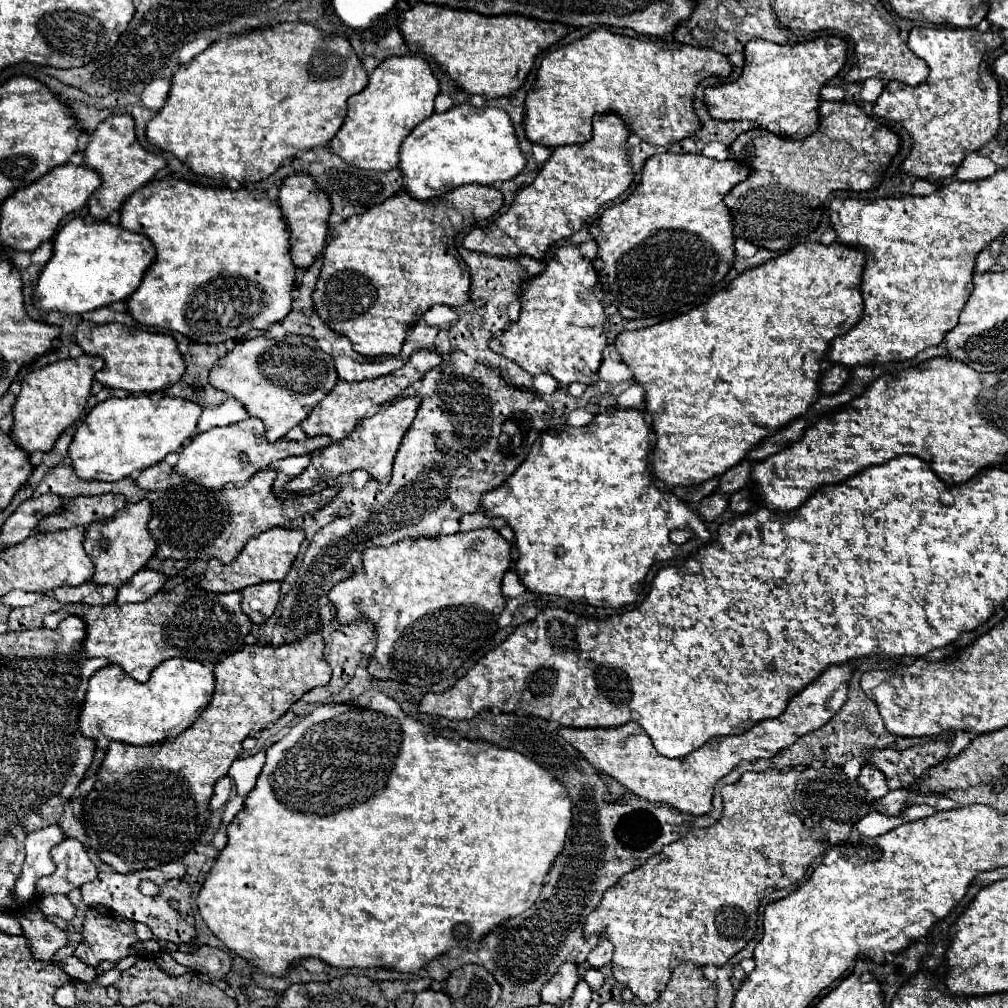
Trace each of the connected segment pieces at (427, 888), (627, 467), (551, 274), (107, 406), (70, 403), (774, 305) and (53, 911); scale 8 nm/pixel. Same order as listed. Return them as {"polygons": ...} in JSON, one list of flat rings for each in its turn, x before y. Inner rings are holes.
{"polygons":[[[367,691,363,693,359,699,355,701,349,701,349,703,341,703,341,705,321,705,317,707,311,715,307,715,305,719,301,719,281,741,273,743,269,749,267,749,267,761,265,761,265,767,257,779,257,785,251,793,247,793,245,797,245,805,243,809,235,815,235,819,231,821,231,825,227,827,227,845,225,849,219,853,219,857,215,859,215,865,211,867,211,871,207,873,205,877,205,883,199,891,199,897,197,897,197,907,199,907,199,913,203,917,203,921,207,923,207,927,213,931,215,937,219,937,231,951,235,951,239,957,243,957,245,961,249,961,251,965,255,965,257,969,261,969,263,973,267,975,273,975,273,977,285,977,291,969,291,965,295,965,297,961,301,959,307,959,307,957,317,957,321,961,325,961,327,965,333,965,333,967,341,967,341,969,349,969,349,967,371,967,371,969,379,969,379,967,387,967,387,969,393,969,393,971,401,971,401,973,417,973,421,967,425,967,431,959,443,955,443,953,449,953,451,949,457,949,457,947,471,947,473,943,477,943,483,935,487,935,493,927,497,927,499,923,503,923,505,919,511,919,515,915,521,915,523,911,527,911,535,899,539,897,541,893,541,887,543,887,543,877,547,875,553,859,561,853,563,849,563,843,565,843,565,835,567,835,567,829,571,825,571,797,569,793,565,791,565,787,555,781,555,777,551,777,551,773,547,773,541,765,537,765,535,761,529,761,525,759,521,753,517,751,511,751,511,749,499,749,499,747,491,747,491,743,487,741,479,741,479,743,473,743,469,739,461,739,455,731,451,729,443,729,443,731,437,731,433,727,427,727,423,725,421,721,405,715,401,711,401,707,391,699,387,697,385,693,377,693,377,691]],[[605,409,603,413,595,415,593,421,585,427,561,427,561,429,549,429,543,431,541,437,533,443,527,459,515,469,515,473,497,489,485,493,485,499,481,501,481,509,483,513,487,513,487,517,501,517,505,519,505,523,513,529,515,533,515,545,519,551,519,557,515,561,515,573,519,575,521,583,525,585,527,591,535,593,535,595,557,595,569,601,577,601,577,603,585,603,585,605,593,605,593,607,625,607,635,603,637,595,643,589,643,579,649,573,651,565,655,561,669,561,675,559,679,553,691,553,695,549,699,549,701,545,709,543,709,531,705,527,705,523,701,521,701,517,691,511,687,507,685,501,677,499,671,493,659,491,647,471,647,455,651,449,651,439,649,439,649,425,645,423,645,413,643,411,633,411,633,409],[675,529,687,529,693,533,693,537,685,543,685,545,677,545,669,539,669,533]],[[575,245,561,247,543,273,525,281,519,297,521,315,503,335,491,341,491,351,505,355,531,375,547,373,561,385,571,385,573,381,593,385,597,381,603,349,607,347,603,327,607,317,603,313,601,295,591,261,581,257]],[[129,395,123,399,111,397,103,403,97,403,87,417,77,423,77,433,69,445,71,465,81,481,119,481,125,477,135,477,149,465,159,463,167,453,179,451,193,437,201,411,203,409,199,405,179,397,163,397,157,405,153,405,147,395]],[[81,355,79,361,65,359,31,371,23,379,21,393,13,405,11,435,15,437,15,443,27,453,51,449,57,437,79,419,79,413,85,409,85,403,91,395,93,375,103,367,104,360,101,357]],[[803,243,797,245,793,249,789,249,787,253,769,259,767,263,747,269,745,273,741,273,737,279,733,279,729,283,729,287,721,289,717,295,713,295,707,303,699,305,697,309,673,317,669,321,657,323,653,327,647,329,639,329,639,331,621,331,615,339,615,349,621,355,623,363,633,371,633,379,637,385,643,387,645,391,645,411,651,415,651,429,655,433,655,445,651,449,651,473,657,481,661,481,665,487,693,487,699,485,707,479,719,477,723,475,729,467,737,465,745,453,755,447,761,439,773,435,777,429,781,429,783,425,787,425,789,421,793,421,795,417,803,415,811,403,817,401,819,397,819,373,821,373,821,365,825,361,827,349,831,345,831,341,837,335,847,333,863,315,863,299,861,299,861,273,863,273,863,253,845,245,819,245,819,243]],[[47,895,39,899,39,909,43,915,57,915,65,921,71,921,75,915,73,903,67,899,67,895]]]}

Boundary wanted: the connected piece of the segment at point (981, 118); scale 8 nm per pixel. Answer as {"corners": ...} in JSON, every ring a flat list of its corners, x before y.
{"corners":[[915,27,909,33,909,41,907,41,909,49,917,57,927,61,931,73,929,73,927,81,921,83,919,87,907,87,899,81,887,83,883,93,879,95,879,99,873,105,875,117,881,117,881,119,891,121,891,123,899,123,911,135,911,141,913,141,911,153,901,163,901,169,907,175,921,177,921,179,927,179,931,183,937,183,945,177,951,177,951,175,955,175,957,167,961,165,961,161,969,153,981,149,983,145,987,145,995,137,995,133,999,129,999,99,1001,99,1001,95,999,95,999,83,989,71,989,55,1001,43,1003,43,1003,39,997,31,979,33,977,29]]}

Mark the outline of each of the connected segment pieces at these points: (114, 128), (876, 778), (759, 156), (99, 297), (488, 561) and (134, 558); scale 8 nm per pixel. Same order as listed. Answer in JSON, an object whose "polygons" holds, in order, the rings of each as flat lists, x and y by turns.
{"polygons":[[[123,113,123,115,111,115,103,123,97,125,97,129,91,133,89,143,83,151,85,155,85,165,91,167,101,175,101,185,99,189,91,195,91,201,87,203,89,213,95,219,105,219,113,211,121,209,121,205,127,201,127,197,149,183,159,169,165,167,165,159,161,155,145,151,137,139,135,139,135,127,133,127,133,117]],[[871,763,861,769,861,775,859,775,857,781,859,781,859,785,861,785,873,799,879,799,879,797,883,797,883,795,889,791,887,779,885,779,883,771,877,769,877,767,871,765]],[[821,101,819,127,815,133,811,133,805,139,783,139,759,127,741,133,729,145,729,157,745,165,749,169,749,177,743,183,735,185,731,193,727,193,723,199,733,217,733,235,769,251,781,251,791,247,791,243,797,245,807,241,809,233,813,233,821,221,823,205,831,195,831,191,875,189,881,181,887,163,897,153,897,149,899,149,899,139,891,129,887,129,873,117,865,115,865,111,859,105,843,103,843,101,837,103]],[[71,219,55,235,53,255,39,275,33,305,41,311,77,315,107,307,115,301,125,301,139,287,153,259,155,247,145,235,131,233,105,221,85,223,83,219]],[[493,529,453,533,433,539,403,539,389,547,363,551,363,569,329,591,337,621,343,625,369,619,375,625,375,653,369,659,369,675,417,687,433,687,441,681,453,685,485,653,499,645,497,619,505,609,501,579,511,569,511,543]],[[139,501,129,507,125,505,107,521,95,521,97,525,93,523,87,527,85,551,95,565,95,575,91,577,91,583,119,587,127,579,131,579,131,575,145,567,145,563,155,553,155,541,151,541,151,535,147,533,147,517,151,517,151,507,147,505,147,501]]]}

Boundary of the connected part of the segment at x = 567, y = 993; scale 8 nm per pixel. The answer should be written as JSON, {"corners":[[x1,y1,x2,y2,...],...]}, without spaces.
{"corners":[[563,965,563,969,559,969,559,973,555,973,555,977,547,985,543,985,541,999,545,1003,563,1007,563,1003,571,997,577,981,579,981,577,965]]}

